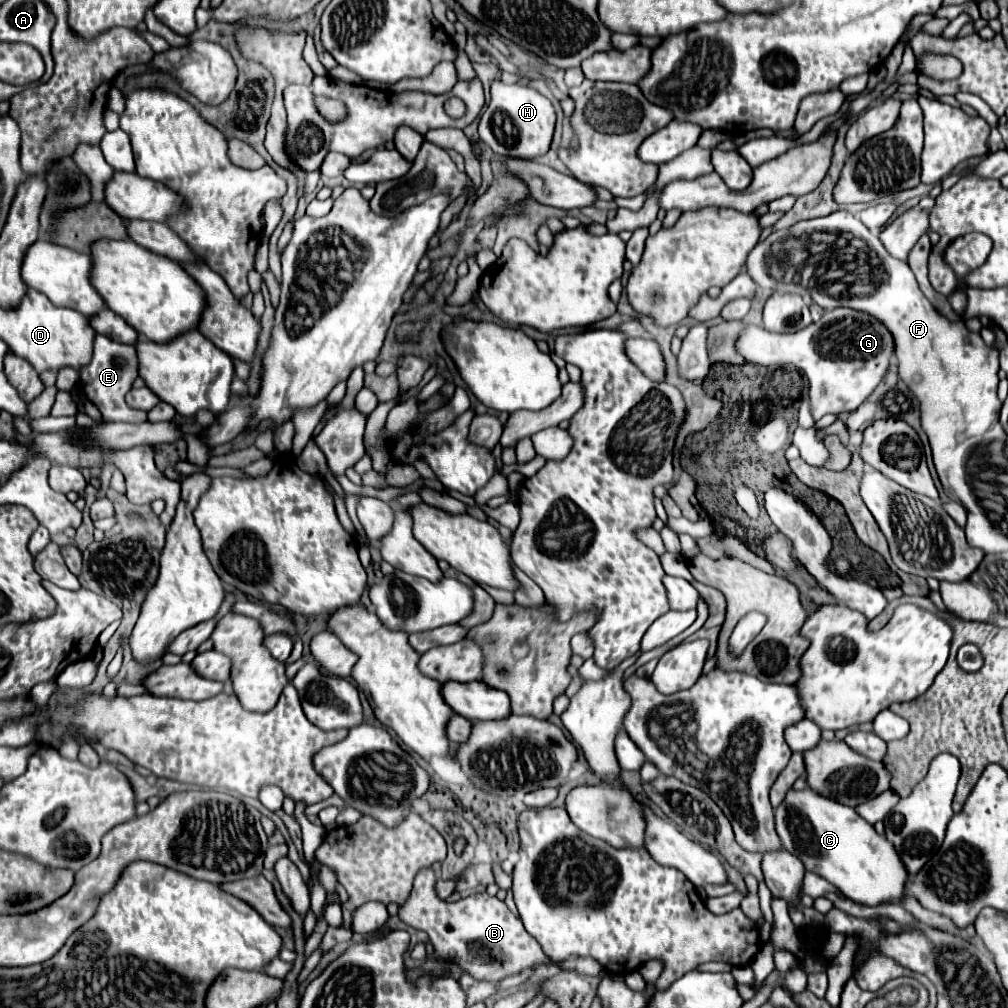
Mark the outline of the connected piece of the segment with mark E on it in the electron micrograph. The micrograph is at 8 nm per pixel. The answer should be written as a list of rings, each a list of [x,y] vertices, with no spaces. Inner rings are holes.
[[[96,335],[94,339],[94,357],[90,361],[90,365],[86,365],[80,371],[80,385],[86,393],[86,397],[98,405],[102,417],[106,421],[128,421],[128,423],[136,423],[136,421],[146,421],[146,413],[144,411],[136,411],[130,409],[124,401],[124,395],[130,391],[134,379],[138,377],[136,371],[136,349],[134,345],[126,345],[126,343],[118,343],[108,339],[106,335]]]

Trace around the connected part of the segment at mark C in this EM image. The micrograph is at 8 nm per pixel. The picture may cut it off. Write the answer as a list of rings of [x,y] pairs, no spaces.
[[[806,787],[802,791],[790,789],[786,799],[780,803],[780,807],[776,807],[774,813],[776,813],[776,833],[782,841],[782,847],[786,851],[790,851],[792,855],[796,855],[804,863],[806,871],[812,871],[812,873],[824,877],[848,899],[874,907],[874,905],[882,905],[882,903],[900,901],[906,895],[906,883],[908,883],[910,875],[908,875],[906,865],[902,863],[900,855],[894,851],[892,843],[884,835],[878,835],[876,829],[868,821],[864,821],[854,809],[840,805],[838,801],[818,797],[816,791]]]

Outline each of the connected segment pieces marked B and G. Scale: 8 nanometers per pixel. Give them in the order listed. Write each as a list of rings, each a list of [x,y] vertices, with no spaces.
[[[432,869],[420,871],[414,879],[414,889],[410,893],[410,899],[400,907],[398,913],[406,925],[424,931],[434,945],[434,953],[428,955],[420,967],[412,967],[406,971],[406,979],[410,983],[416,983],[422,977],[426,979],[446,977],[450,971],[444,967],[444,963],[454,963],[462,973],[472,975],[476,981],[488,981],[488,983],[498,983],[504,977],[518,975],[536,965],[556,965],[562,971],[574,971],[580,975],[594,975],[594,977],[606,975],[602,967],[590,957],[572,955],[564,961],[552,961],[542,951],[540,943],[524,929],[520,917],[516,917],[498,897],[490,897],[488,893],[472,893],[456,903],[446,903],[438,899],[434,883],[436,875],[432,873]]]
[[[840,307],[826,311],[820,321],[796,333],[770,333],[762,327],[746,325],[738,335],[736,351],[752,365],[792,365],[804,371],[810,381],[810,413],[818,421],[826,413],[854,411],[884,377],[894,347],[890,331],[878,319]]]

